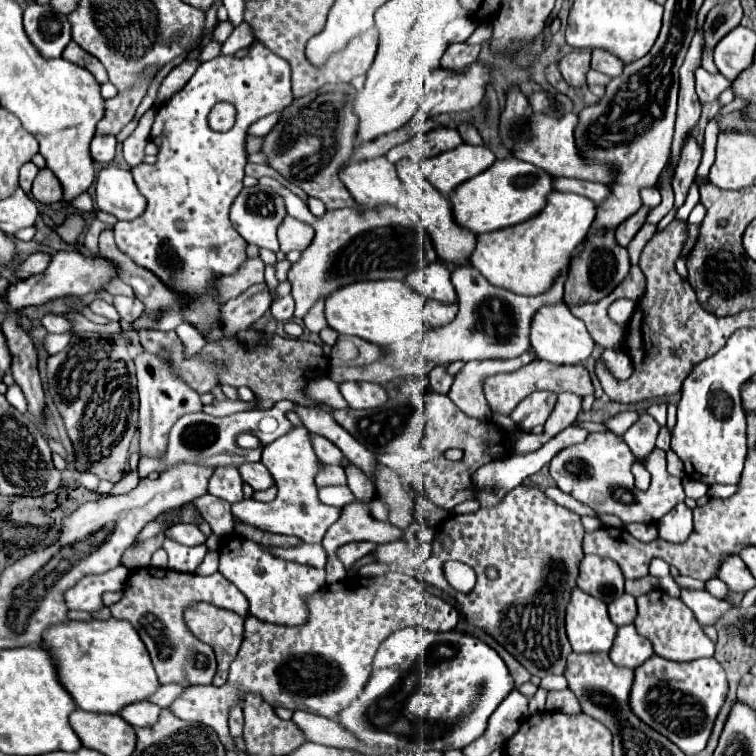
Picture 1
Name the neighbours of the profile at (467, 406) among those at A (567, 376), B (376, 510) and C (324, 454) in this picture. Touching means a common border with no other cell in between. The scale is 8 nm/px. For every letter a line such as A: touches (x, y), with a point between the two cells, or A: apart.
A: touches (500, 373)
B: apart
C: apart

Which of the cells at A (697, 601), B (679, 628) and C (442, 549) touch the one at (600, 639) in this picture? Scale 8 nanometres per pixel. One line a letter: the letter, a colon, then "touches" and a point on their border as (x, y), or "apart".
A: apart
B: apart
C: touches (564, 619)

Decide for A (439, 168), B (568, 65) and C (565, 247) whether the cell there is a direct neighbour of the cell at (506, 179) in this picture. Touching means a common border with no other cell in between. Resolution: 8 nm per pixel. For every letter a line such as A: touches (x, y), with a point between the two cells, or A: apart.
A: touches (473, 176)
B: apart
C: touches (521, 222)

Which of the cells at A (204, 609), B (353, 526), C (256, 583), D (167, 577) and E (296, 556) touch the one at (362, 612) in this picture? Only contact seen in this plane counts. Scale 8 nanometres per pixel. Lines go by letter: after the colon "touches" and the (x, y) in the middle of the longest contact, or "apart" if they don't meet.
A: touches (235, 657)
B: touches (337, 581)
C: touches (286, 625)
D: touches (198, 684)
E: apart

